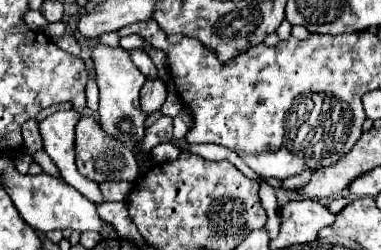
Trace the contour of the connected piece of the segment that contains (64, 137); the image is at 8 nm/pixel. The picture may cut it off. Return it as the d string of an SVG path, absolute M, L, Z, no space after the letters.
M61 110L39 122L43 150L51 156L51 160L61 172L61 178L67 184L77 188L91 202L103 204L105 200L99 190L99 184L89 178L83 178L75 166L75 124L79 118L81 116L75 110Z

